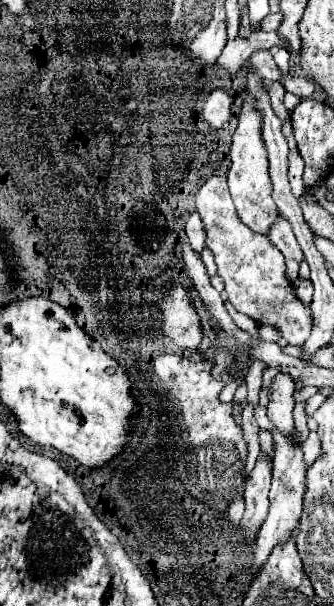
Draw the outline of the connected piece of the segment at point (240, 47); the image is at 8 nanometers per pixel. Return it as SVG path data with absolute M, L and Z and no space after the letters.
M237 36L237 38L233 38L225 44L223 54L215 62L215 68L221 68L229 74L237 74L245 66L245 62L249 60L251 52L253 52L253 48L249 44L249 38L239 38Z

